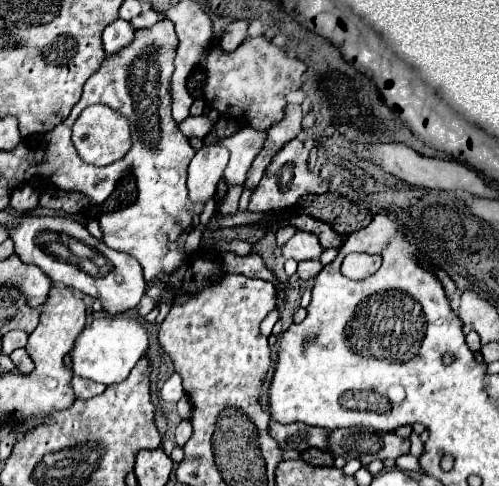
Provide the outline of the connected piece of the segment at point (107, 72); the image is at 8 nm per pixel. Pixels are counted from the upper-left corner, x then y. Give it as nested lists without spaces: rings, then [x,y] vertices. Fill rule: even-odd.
[[[168,19],[158,21],[154,27],[138,29],[136,35],[134,35],[134,41],[128,47],[124,47],[116,55],[106,55],[108,59],[104,59],[98,73],[94,73],[86,81],[82,99],[74,105],[68,119],[62,121],[58,127],[54,127],[50,133],[46,133],[44,147],[34,153],[34,167],[36,167],[38,175],[50,179],[54,185],[58,185],[66,193],[86,195],[86,199],[92,205],[106,203],[114,195],[114,191],[120,189],[120,187],[134,187],[134,195],[136,195],[134,201],[130,205],[126,205],[126,207],[102,213],[100,215],[100,229],[104,233],[104,243],[110,249],[128,253],[142,265],[144,279],[148,283],[158,279],[160,275],[170,275],[176,269],[180,269],[182,253],[176,249],[176,241],[180,237],[180,231],[186,225],[190,225],[190,221],[200,217],[200,213],[204,209],[204,203],[200,203],[200,207],[196,207],[196,203],[192,203],[188,199],[186,167],[188,167],[190,159],[194,157],[194,149],[190,147],[188,139],[178,129],[178,123],[170,115],[170,103],[172,103],[172,99],[170,99],[170,77],[172,77],[172,71],[174,71],[172,61],[174,61],[174,55],[176,55],[176,45],[178,45],[176,31],[174,31],[174,25]],[[96,103],[112,107],[114,111],[120,111],[130,121],[130,125],[134,129],[132,149],[128,151],[128,155],[124,155],[116,163],[110,163],[108,167],[94,167],[94,165],[84,163],[80,159],[80,155],[76,153],[76,149],[72,145],[72,139],[70,139],[74,117],[78,117],[88,105],[96,105]]]

